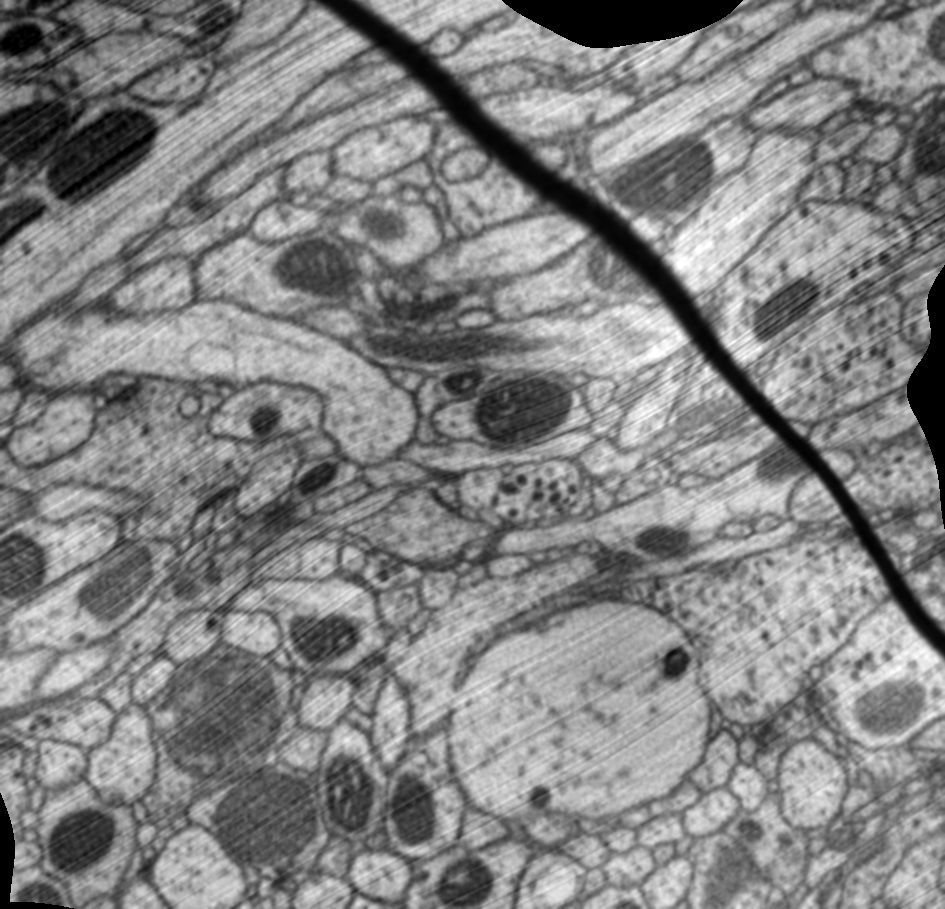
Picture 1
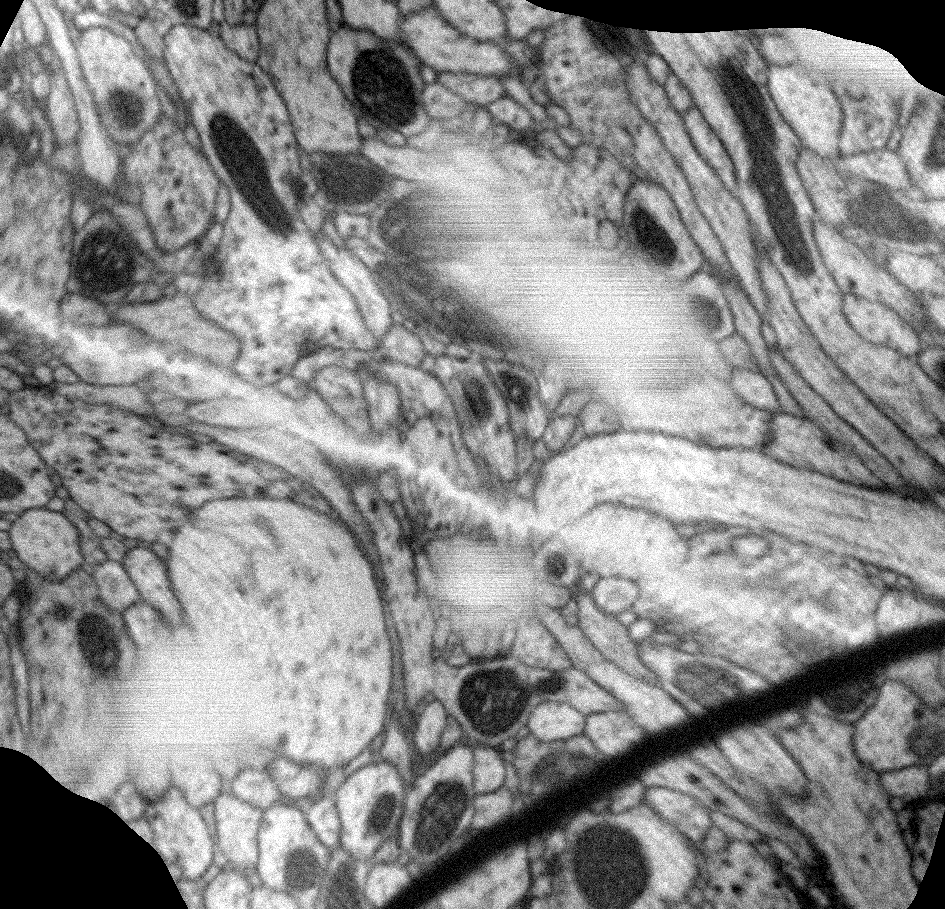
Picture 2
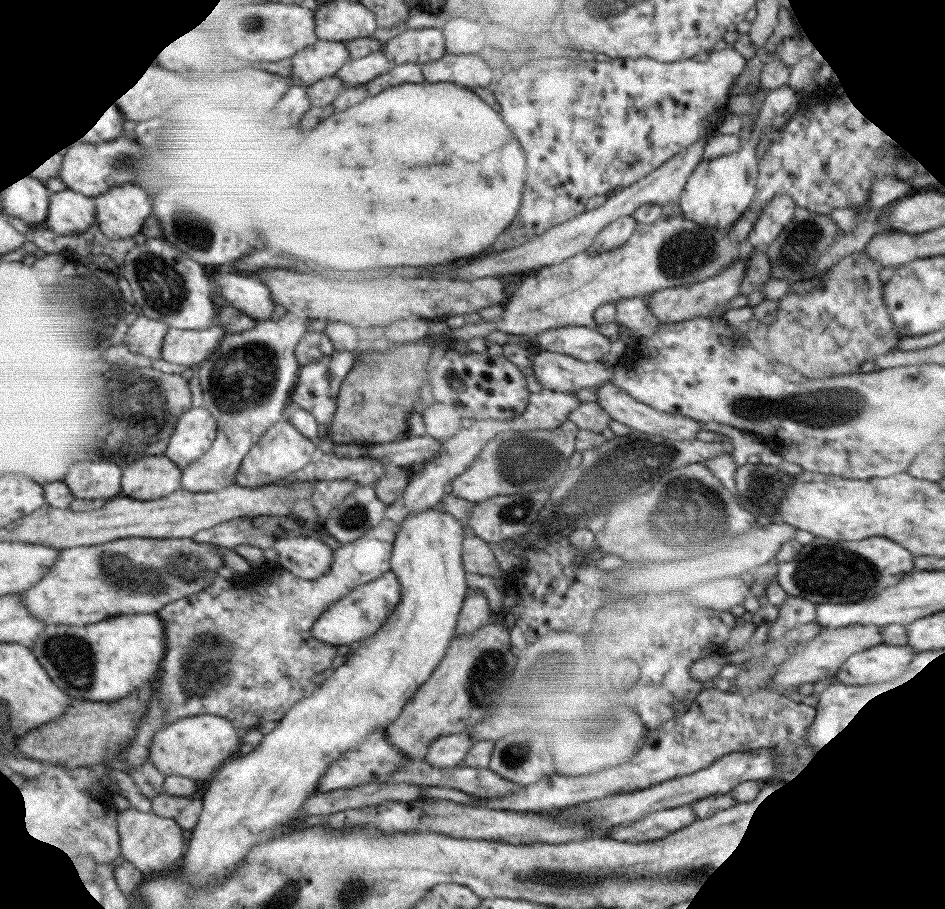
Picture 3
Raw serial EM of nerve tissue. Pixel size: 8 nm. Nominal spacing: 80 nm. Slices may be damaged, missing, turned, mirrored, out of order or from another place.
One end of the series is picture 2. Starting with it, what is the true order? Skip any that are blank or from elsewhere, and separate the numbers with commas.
2, 3, 1

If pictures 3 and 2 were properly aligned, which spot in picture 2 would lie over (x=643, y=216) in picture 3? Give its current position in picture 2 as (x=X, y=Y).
(x=173, y=403)

